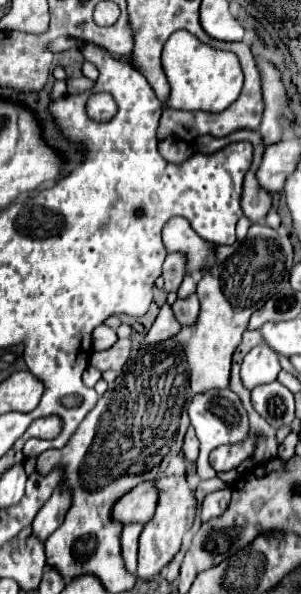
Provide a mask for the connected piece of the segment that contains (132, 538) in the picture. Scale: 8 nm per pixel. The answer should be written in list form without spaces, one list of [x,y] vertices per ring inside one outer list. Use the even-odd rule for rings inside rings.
[[[135,523],[135,527],[123,527],[123,533],[121,533],[121,555],[125,561],[125,569],[133,575],[137,571],[137,543],[139,543],[141,529],[143,527]]]

